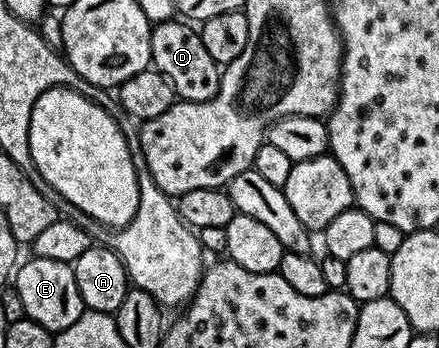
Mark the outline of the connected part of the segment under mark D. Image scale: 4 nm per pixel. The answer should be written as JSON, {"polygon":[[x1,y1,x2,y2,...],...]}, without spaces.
{"polygon":[[180,19,155,22,150,35,150,55,151,68,158,70,171,83,179,100,202,103,214,99,220,86,222,69,214,59,210,59,199,32,191,24]]}

